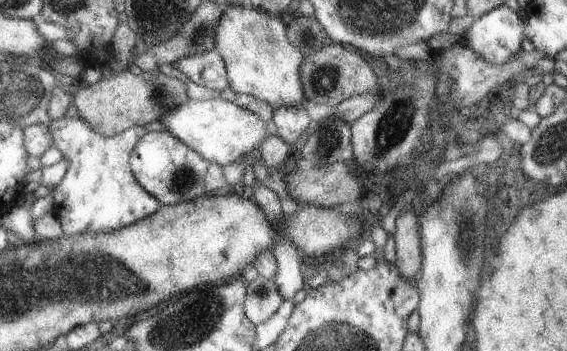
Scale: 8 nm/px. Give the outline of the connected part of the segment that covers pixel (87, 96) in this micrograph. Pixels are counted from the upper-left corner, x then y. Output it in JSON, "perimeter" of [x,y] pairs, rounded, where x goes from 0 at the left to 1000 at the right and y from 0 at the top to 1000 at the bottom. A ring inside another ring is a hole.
{"perimeter":[[[236,191],[219,205],[183,214],[171,234],[139,254],[129,274],[129,299],[138,328],[187,390],[222,376],[236,359],[282,345],[303,305],[335,288],[328,271],[328,239],[310,219],[273,205],[266,231],[257,231]]]}

